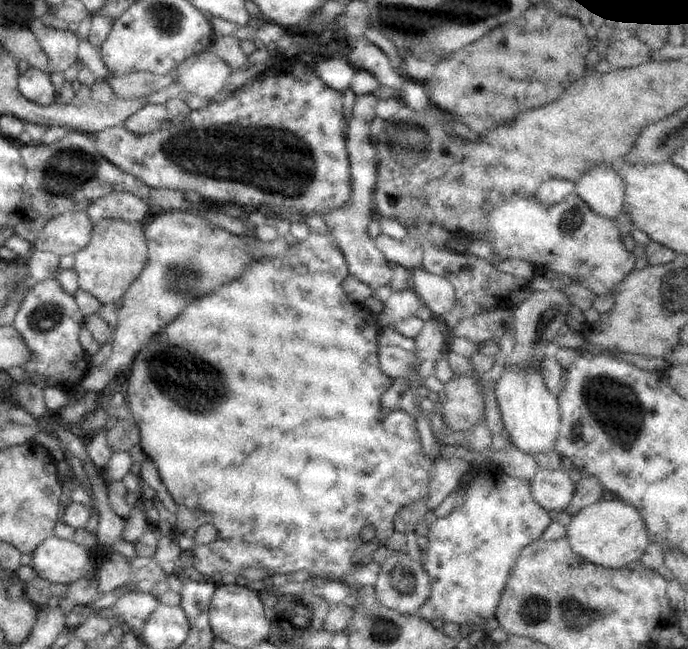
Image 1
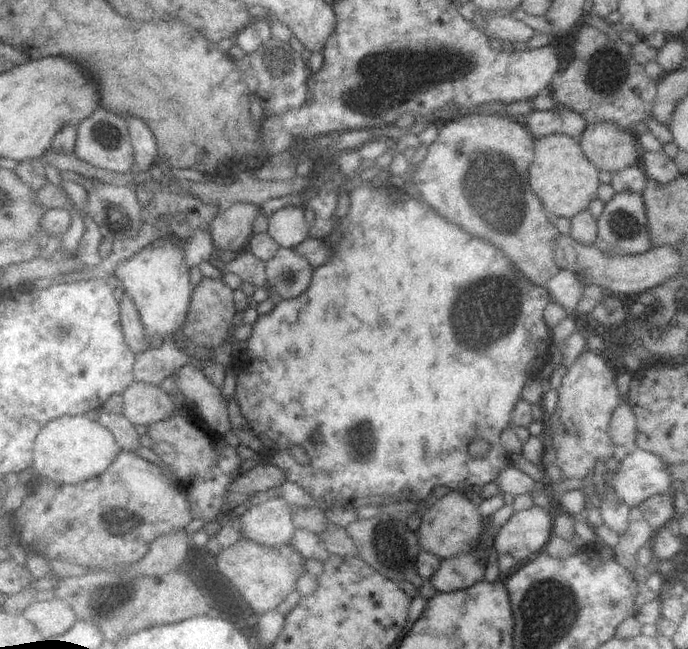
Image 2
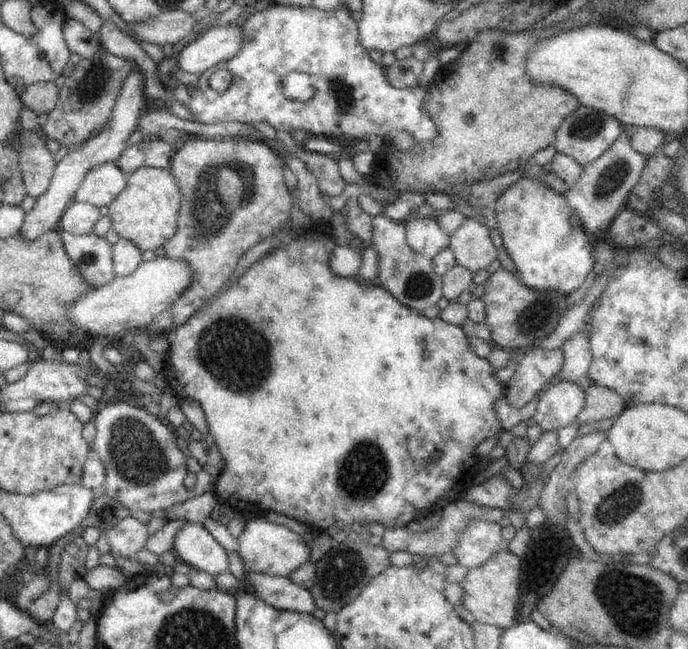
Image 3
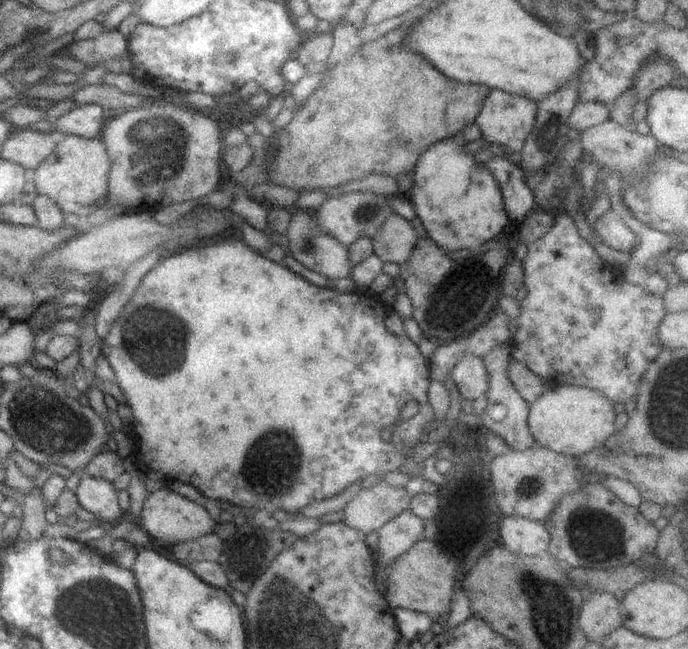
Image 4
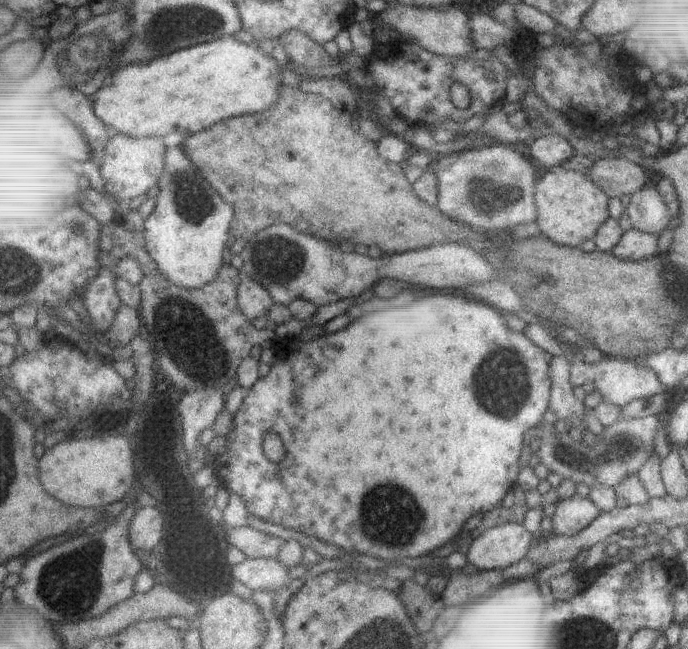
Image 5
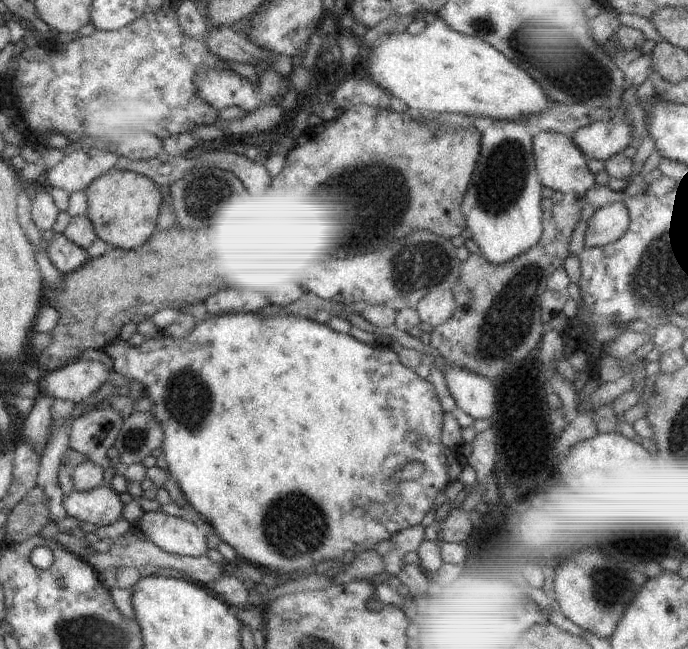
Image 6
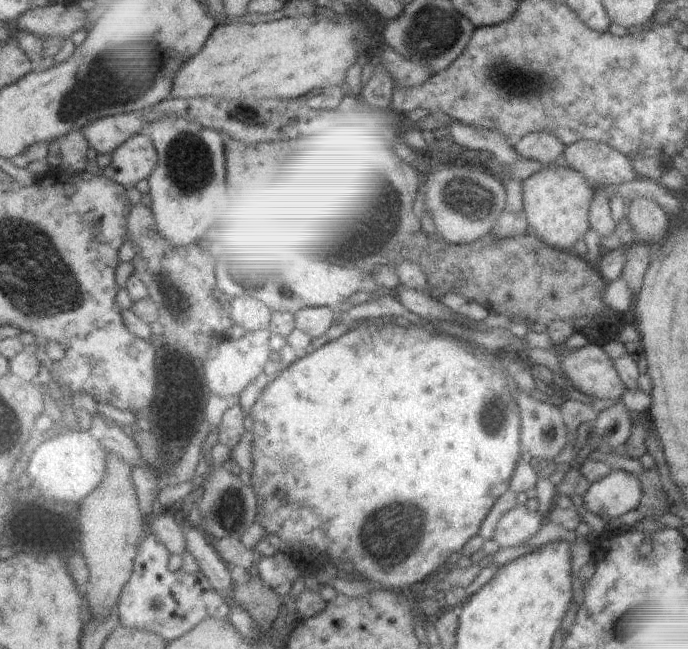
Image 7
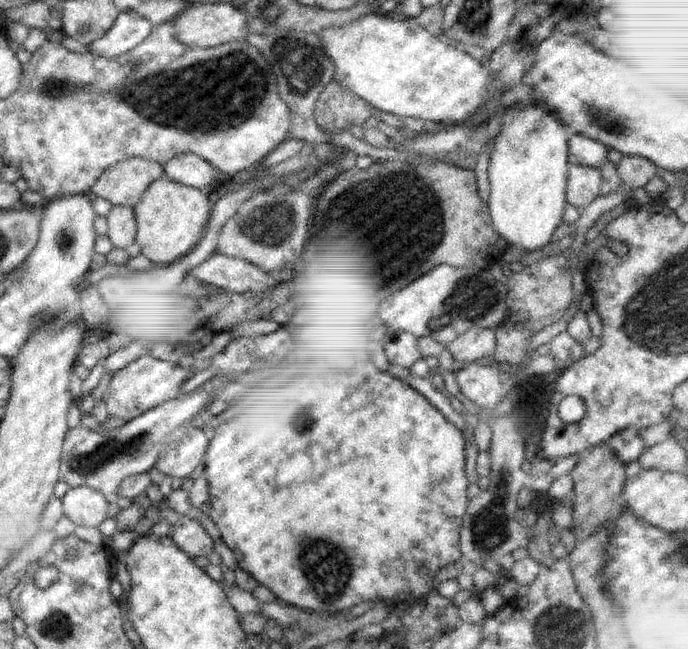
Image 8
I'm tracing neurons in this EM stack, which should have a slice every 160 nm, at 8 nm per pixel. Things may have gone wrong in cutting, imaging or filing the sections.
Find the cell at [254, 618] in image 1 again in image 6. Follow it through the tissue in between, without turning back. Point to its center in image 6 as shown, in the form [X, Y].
[175, 536]

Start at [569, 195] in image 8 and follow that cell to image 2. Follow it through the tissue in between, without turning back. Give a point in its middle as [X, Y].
[104, 140]

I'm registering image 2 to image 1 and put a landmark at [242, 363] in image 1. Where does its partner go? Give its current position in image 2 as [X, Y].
[437, 281]

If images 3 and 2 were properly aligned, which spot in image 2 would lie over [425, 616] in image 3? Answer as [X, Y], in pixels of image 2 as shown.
[317, 603]

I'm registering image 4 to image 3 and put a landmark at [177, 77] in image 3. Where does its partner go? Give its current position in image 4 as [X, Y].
[105, 48]

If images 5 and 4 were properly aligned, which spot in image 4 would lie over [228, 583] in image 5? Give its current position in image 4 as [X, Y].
[436, 535]

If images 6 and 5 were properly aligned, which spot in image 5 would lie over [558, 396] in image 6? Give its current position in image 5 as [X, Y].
[129, 396]

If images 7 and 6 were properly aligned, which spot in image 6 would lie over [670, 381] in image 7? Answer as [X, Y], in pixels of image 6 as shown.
[17, 381]

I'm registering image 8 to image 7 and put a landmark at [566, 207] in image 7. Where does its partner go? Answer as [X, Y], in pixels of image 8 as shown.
[155, 228]

